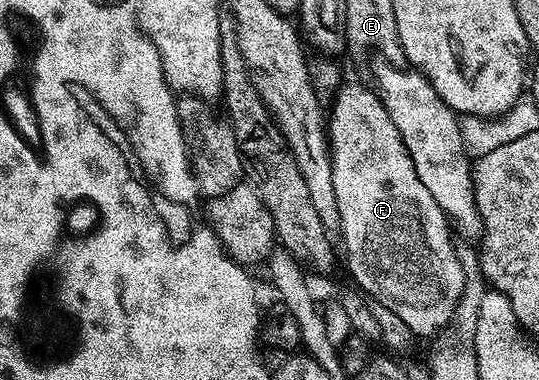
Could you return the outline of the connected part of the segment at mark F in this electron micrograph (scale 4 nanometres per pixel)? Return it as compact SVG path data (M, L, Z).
M349 81L342 83L333 103L328 107L328 144L332 161L332 185L336 185L336 209L340 209L340 236L342 235L343 241L346 242L346 267L350 270L351 277L358 282L357 290L373 302L392 309L392 313L396 313L396 317L400 317L400 321L404 321L404 325L408 325L408 329L412 329L415 336L434 334L437 336L439 334L437 331L441 327L451 326L454 311L464 293L464 269L458 260L455 238L453 240L450 237L452 236L450 220L446 218L446 213L440 209L440 205L436 205L436 197L432 197L432 193L424 189L424 181L420 181L412 165L412 157L406 152L406 146L396 125L392 125L392 117L388 117L382 100L371 88L369 91L362 83L349 83Z

